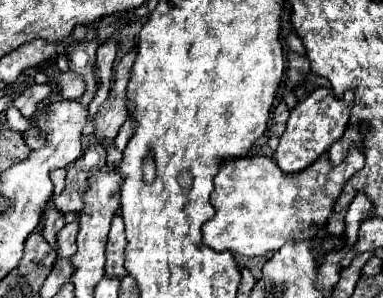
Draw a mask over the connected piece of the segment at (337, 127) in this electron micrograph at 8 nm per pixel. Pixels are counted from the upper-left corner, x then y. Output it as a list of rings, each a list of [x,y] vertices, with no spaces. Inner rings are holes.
[[[318,88],[314,90],[304,102],[300,102],[292,112],[290,112],[290,120],[288,126],[280,138],[280,144],[274,152],[274,160],[276,164],[286,172],[302,172],[304,168],[308,168],[312,162],[316,162],[322,154],[328,152],[328,148],[338,142],[348,126],[348,118],[350,118],[350,108],[352,108],[352,92],[346,92],[342,100],[338,100],[330,90],[326,88]]]

